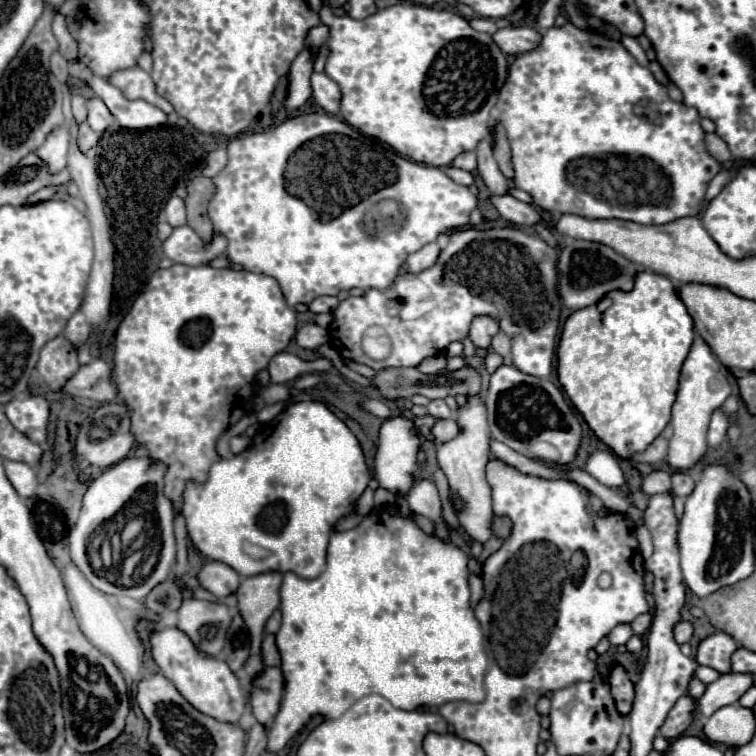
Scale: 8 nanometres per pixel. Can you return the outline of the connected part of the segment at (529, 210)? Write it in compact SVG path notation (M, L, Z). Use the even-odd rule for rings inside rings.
M501 195L501 197L491 197L493 205L497 207L497 211L501 213L501 217L513 225L519 227L535 227L541 223L541 215L537 213L537 209L533 205L521 203L511 195Z

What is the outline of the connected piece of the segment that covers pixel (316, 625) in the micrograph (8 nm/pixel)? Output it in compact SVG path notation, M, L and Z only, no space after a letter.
M369 515L365 517L355 529L333 533L327 549L327 569L317 579L301 579L295 573L285 573L283 585L281 585L281 613L283 623L277 633L277 647L283 661L283 675L285 675L285 695L281 701L281 709L275 715L273 727L269 731L269 753L279 753L287 739L291 739L313 715L323 715L325 719L337 719L341 717L355 701L369 693L379 693L385 699L389 699L397 709L415 711L419 707L439 707L449 701L471 701L479 703L485 697L483 691L483 677L487 671L487 655L483 649L483 633L481 625L475 619L473 609L469 607L469 569L467 569L467 555L453 543L443 543L441 539L433 535L425 535L413 517L401 517L401 515Z

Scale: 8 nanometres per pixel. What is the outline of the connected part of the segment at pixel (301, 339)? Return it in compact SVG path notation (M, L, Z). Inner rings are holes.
M307 323L307 325L303 325L299 329L299 333L297 333L295 339L305 349L317 349L319 345L323 345L323 343L329 341L329 335L327 335L327 329L319 327L315 323Z

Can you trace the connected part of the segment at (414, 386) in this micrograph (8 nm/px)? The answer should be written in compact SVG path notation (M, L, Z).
M401 367L401 369L381 369L377 375L371 379L373 387L381 393L381 397L389 401L397 399L411 399L413 395L425 395L427 399L445 399L447 395L477 395L481 391L481 377L477 371L471 371L469 367L463 367L455 373L443 369L433 375L421 373L417 367Z

